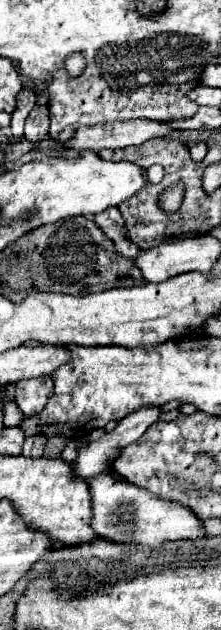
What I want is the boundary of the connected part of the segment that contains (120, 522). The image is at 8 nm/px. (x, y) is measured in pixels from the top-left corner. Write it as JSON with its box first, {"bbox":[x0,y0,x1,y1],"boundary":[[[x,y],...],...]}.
{"bbox":[90,472,202,548],"boundary":[[[102,472],[90,478],[90,492],[94,504],[92,528],[98,536],[116,542],[134,542],[150,548],[158,548],[164,540],[188,540],[188,538],[202,538],[202,522],[196,518],[194,512],[180,504],[164,502],[154,498],[150,492],[120,480],[114,472]]]}

